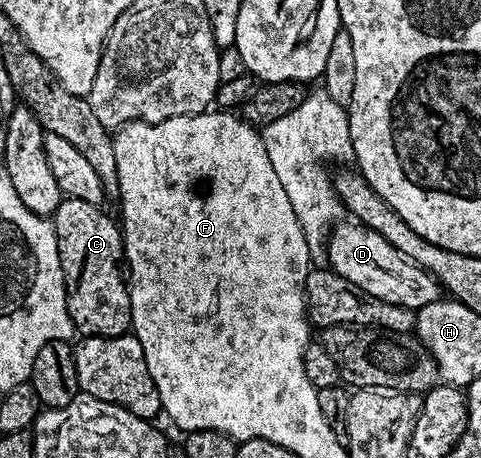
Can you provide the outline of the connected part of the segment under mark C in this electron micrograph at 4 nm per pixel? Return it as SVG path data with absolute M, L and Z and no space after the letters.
M65 197L54 212L52 223L58 236L58 257L66 283L66 309L74 323L75 333L82 336L125 336L130 327L130 290L124 272L118 269L124 260L122 230L117 219L102 212L99 205L80 202L80 198Z

